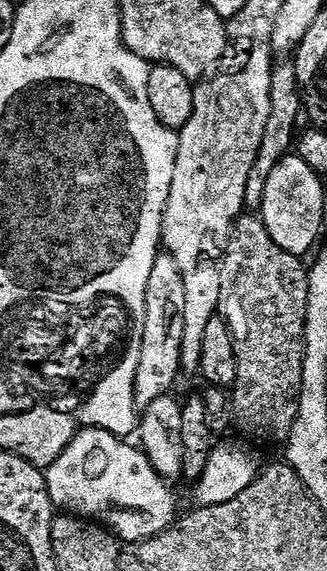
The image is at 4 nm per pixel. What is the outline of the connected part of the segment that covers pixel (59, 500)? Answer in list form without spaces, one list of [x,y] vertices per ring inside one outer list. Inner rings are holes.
[[[83,428],[73,436],[69,448],[57,456],[52,466],[46,467],[45,477],[47,491],[51,497],[52,507],[61,509],[71,516],[94,520],[100,526],[114,532],[124,543],[138,544],[146,538],[157,536],[162,530],[171,529],[176,521],[175,494],[170,490],[168,479],[153,468],[138,445],[130,446],[130,441],[124,440],[118,434],[98,428]]]

